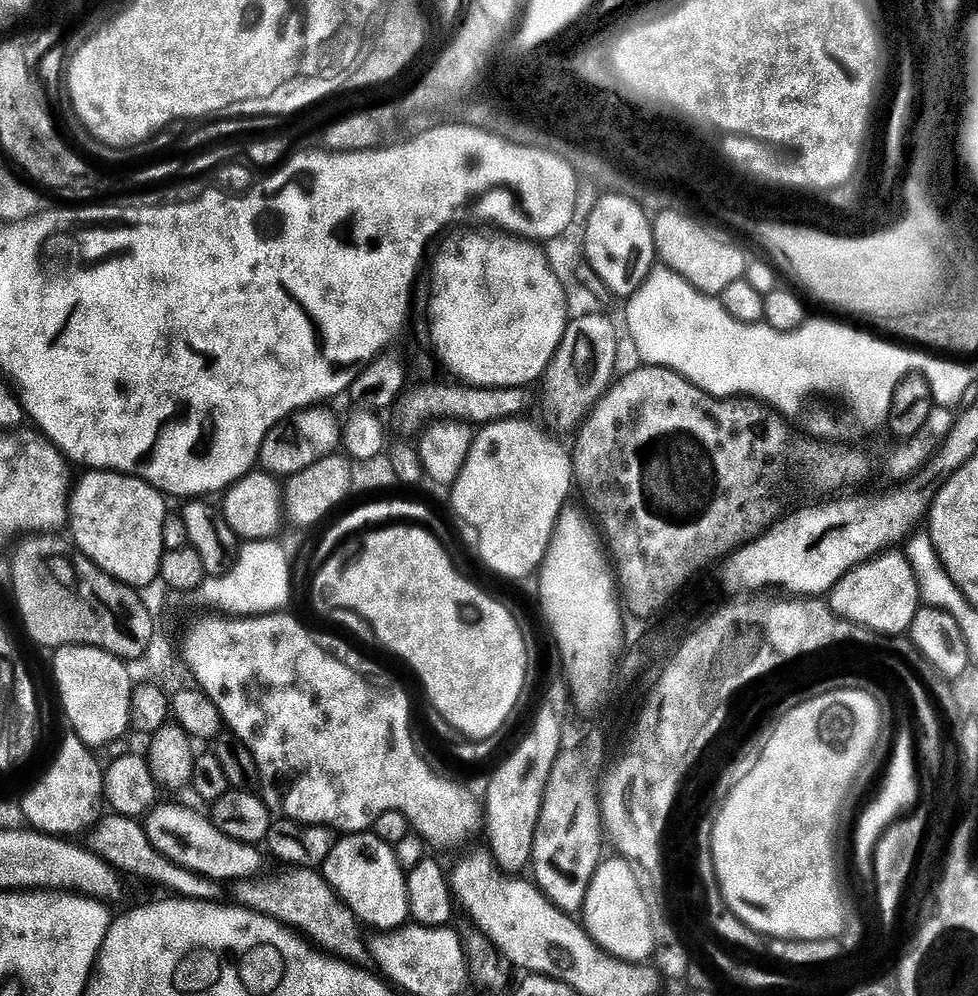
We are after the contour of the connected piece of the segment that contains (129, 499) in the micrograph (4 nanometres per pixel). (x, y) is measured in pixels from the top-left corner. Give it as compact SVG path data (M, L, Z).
M88 470L83 475L77 484L75 481L67 502L66 524L72 527L71 543L80 547L81 557L91 559L116 582L137 590L155 585L165 553L162 522L170 514L165 493L123 472Z

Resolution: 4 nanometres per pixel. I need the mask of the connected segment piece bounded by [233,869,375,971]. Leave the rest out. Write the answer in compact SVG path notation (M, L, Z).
M315 869L296 870L290 873L286 887L280 882L272 884L263 880L239 881L233 888L235 903L257 915L274 919L285 927L297 930L321 951L335 959L351 964L353 968L369 971L375 967L369 945L362 940L361 925L330 887L323 875Z

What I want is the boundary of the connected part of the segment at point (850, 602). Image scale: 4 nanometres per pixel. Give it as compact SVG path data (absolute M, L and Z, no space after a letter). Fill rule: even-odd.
M896 550L885 551L856 568L851 568L830 593L830 607L835 615L861 624L869 631L885 637L896 636L899 632L907 633L916 612L922 607L920 587L907 555L903 551L892 551Z

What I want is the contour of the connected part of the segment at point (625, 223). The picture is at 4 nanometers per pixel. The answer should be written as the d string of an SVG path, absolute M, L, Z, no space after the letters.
M606 195L605 202L597 203L593 213L590 214L589 225L586 226L586 238L583 255L586 264L596 271L596 276L616 296L631 298L636 291L646 282L646 278L652 273L657 263L656 243L652 233L652 220L643 212L641 205L635 200L625 196Z

